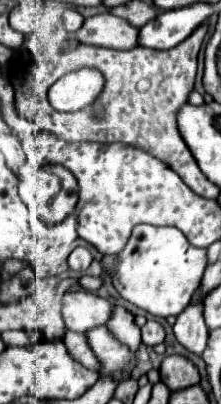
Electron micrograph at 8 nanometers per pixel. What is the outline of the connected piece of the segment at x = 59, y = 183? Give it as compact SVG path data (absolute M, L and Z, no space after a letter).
M42 165L32 175L36 193L36 215L44 223L60 223L78 203L78 183L62 165Z

